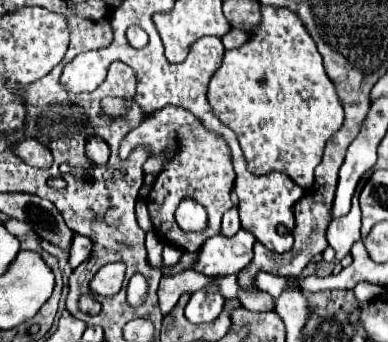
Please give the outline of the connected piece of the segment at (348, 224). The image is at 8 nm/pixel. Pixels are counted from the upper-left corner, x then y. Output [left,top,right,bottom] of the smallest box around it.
[327,174,371,262]

